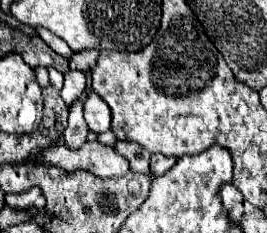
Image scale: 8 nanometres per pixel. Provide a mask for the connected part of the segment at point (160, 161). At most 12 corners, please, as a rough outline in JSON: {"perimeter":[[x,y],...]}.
{"perimeter":[[151,154],[151,176],[165,174],[177,160]]}

